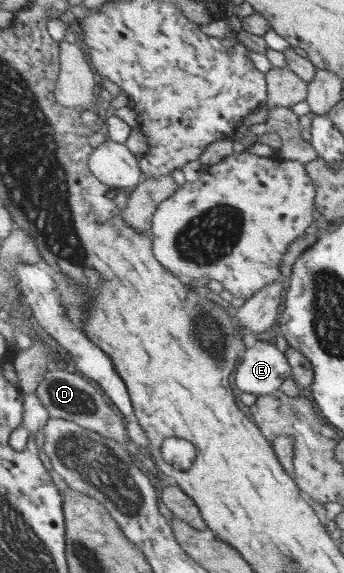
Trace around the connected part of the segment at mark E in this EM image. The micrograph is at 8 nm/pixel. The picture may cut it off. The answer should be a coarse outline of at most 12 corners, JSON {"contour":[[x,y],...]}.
{"contour":[[259,340],[244,350],[234,381],[259,397],[292,374],[286,352]]}

